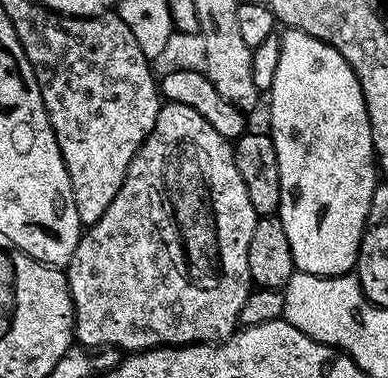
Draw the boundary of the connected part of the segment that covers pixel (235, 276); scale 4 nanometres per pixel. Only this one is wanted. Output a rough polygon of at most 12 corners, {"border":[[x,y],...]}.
{"border":[[162,102],[67,274],[73,333],[221,343],[258,218],[230,140]]}

